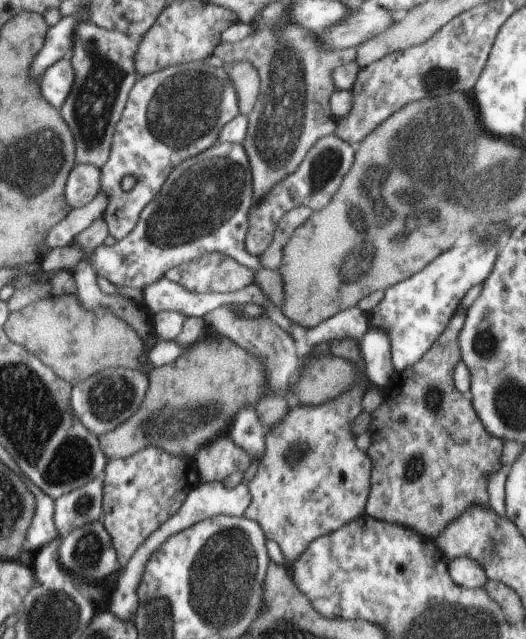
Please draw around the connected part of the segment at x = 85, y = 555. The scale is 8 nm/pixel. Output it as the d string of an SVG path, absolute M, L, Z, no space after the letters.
M100 519L60 538L58 562L84 579L104 579L118 569L115 544Z

